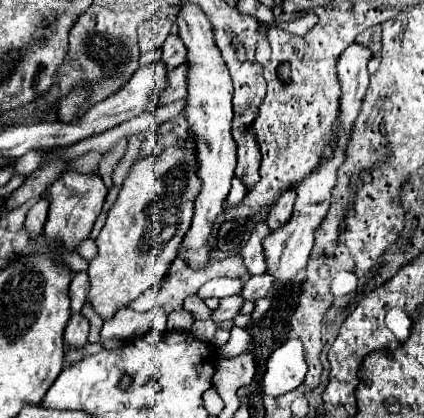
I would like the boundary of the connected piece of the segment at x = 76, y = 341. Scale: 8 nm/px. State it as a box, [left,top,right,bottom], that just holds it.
[65,315,89,347]

